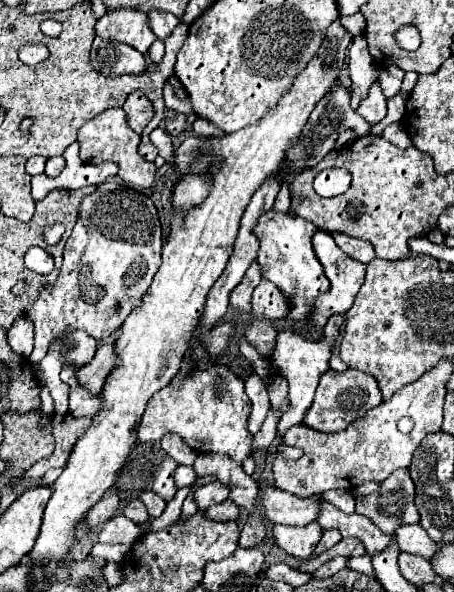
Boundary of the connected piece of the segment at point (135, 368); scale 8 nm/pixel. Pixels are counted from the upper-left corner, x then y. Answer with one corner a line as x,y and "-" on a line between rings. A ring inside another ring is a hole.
340,19
332,23
316,57
308,63
304,73
296,77
292,89
280,99
280,105
256,125
224,135
222,139
210,141
208,137
206,145
197,136
187,137
179,149
175,150
176,159
170,145
170,135
160,127
150,133
152,143
160,151
160,157
176,165
178,177
184,173
204,171
210,161
216,161
212,157
222,157
224,163
214,175
214,187
204,205
190,209
188,213
174,213
172,233
162,251
162,265
156,271
150,289
144,293
142,305
134,309
120,327
122,335
116,339
120,365
116,365
116,369
104,383
104,409
92,419
88,431
76,441
64,471
54,483
54,493
44,509
40,535
30,553
32,565
36,569
44,567
48,561
66,559
70,547
78,541
76,527
84,523
90,507
94,507
114,485
116,473
138,441
138,427
148,401
154,393
166,387
180,369
188,337
192,335
192,329
198,325
198,319
204,311
208,289
216,283
228,263
248,201
268,177
280,173
286,167
288,149
300,141
300,133
308,123
312,109
336,83
338,73
344,67
344,53
350,39
352,37
340,25
-
178,153
179,158
196,156
196,159
178,159

